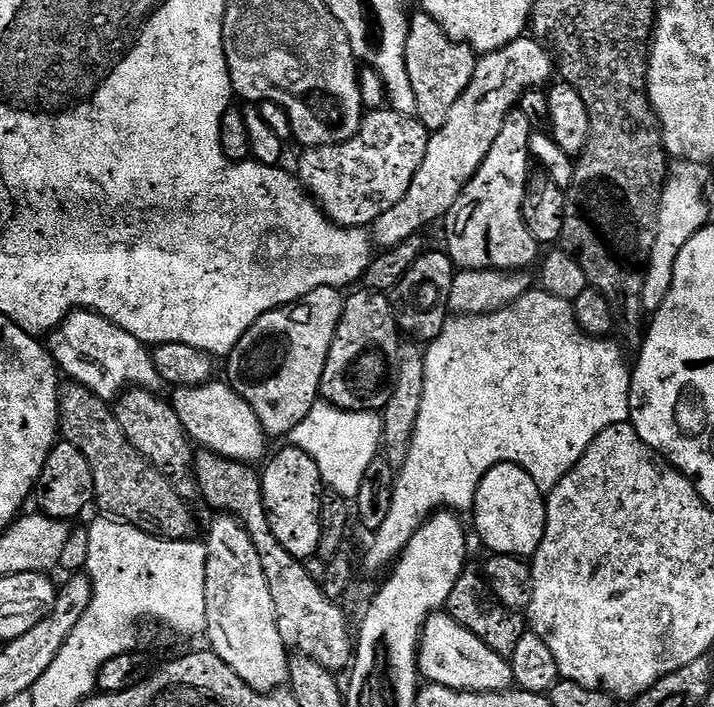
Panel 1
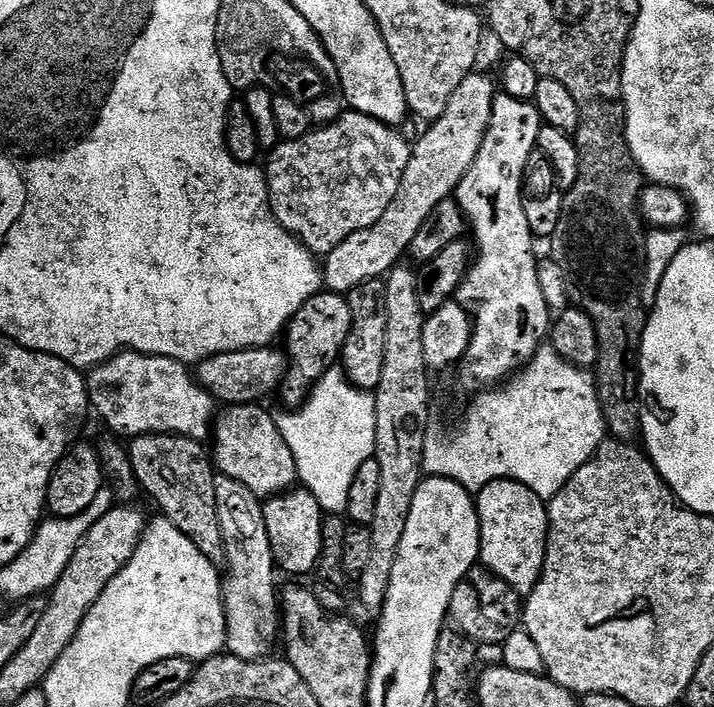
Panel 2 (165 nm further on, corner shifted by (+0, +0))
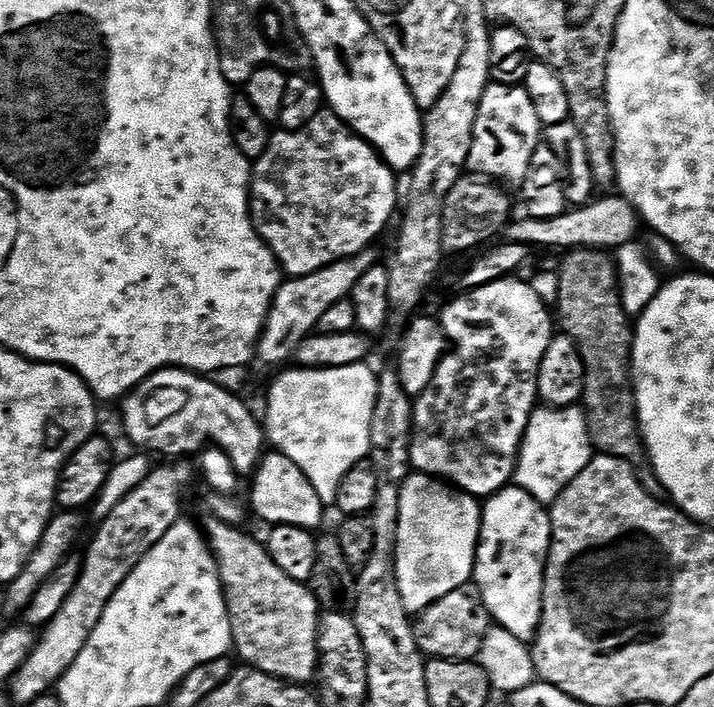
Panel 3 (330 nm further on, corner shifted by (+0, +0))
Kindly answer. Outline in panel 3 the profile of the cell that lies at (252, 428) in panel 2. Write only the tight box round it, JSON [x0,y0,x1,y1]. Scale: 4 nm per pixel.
[251,450,326,530]

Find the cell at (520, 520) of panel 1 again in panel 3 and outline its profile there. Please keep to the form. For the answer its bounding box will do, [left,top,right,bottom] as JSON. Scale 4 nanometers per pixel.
[474,486,551,642]

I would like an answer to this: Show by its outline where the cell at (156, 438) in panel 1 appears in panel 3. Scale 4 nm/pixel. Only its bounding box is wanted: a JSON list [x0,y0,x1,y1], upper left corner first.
[202,518,322,685]

